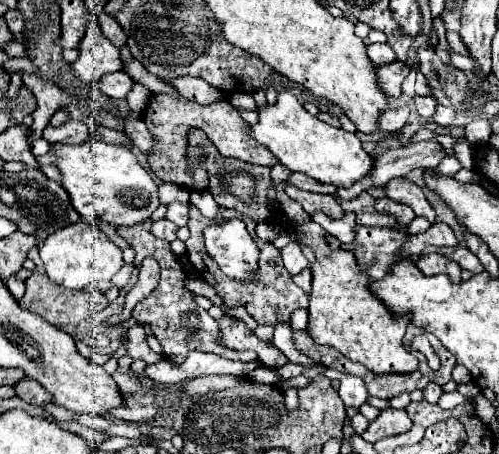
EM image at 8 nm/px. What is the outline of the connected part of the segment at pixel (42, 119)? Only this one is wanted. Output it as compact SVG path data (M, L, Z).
M24 70L18 72L22 76L23 83L39 99L39 109L33 113L33 125L31 125L33 137L39 139L43 129L49 125L49 119L53 117L53 113L59 109L59 105L67 105L71 103L71 99L61 89L53 87L53 83L45 82Z

